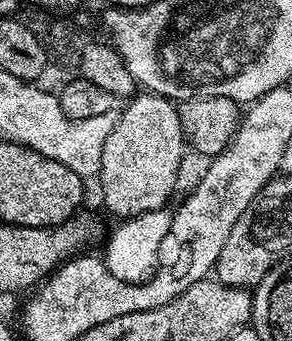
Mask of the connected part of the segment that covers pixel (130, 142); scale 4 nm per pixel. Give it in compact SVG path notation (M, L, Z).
M144 91L133 96L125 105L126 109L119 112L116 128L112 129L104 143L101 169L98 174L104 203L118 219L165 208L172 193L177 192L177 173L182 154L186 151L177 106L171 100L154 92Z

